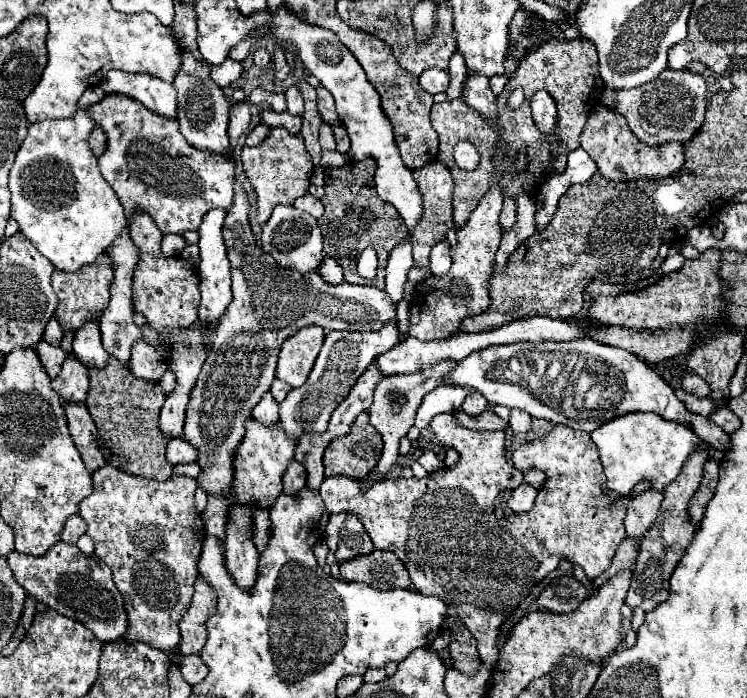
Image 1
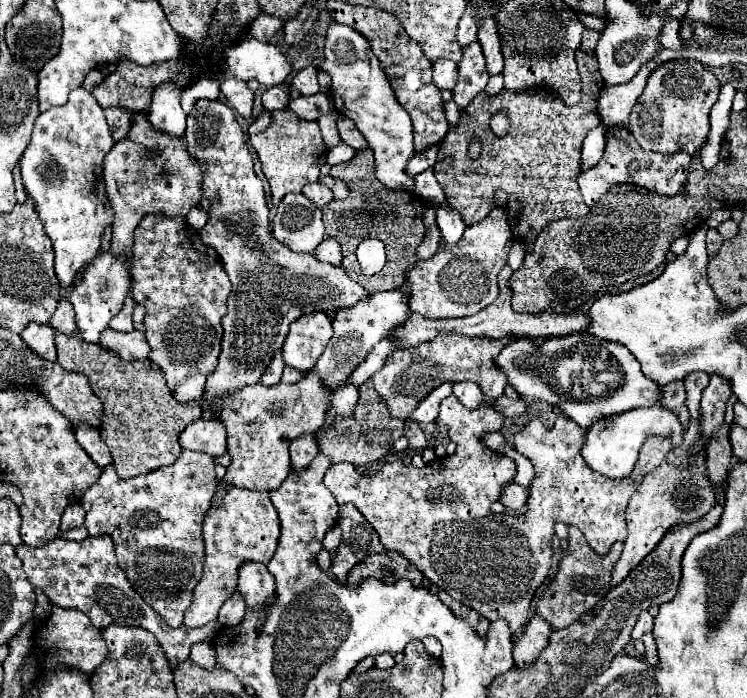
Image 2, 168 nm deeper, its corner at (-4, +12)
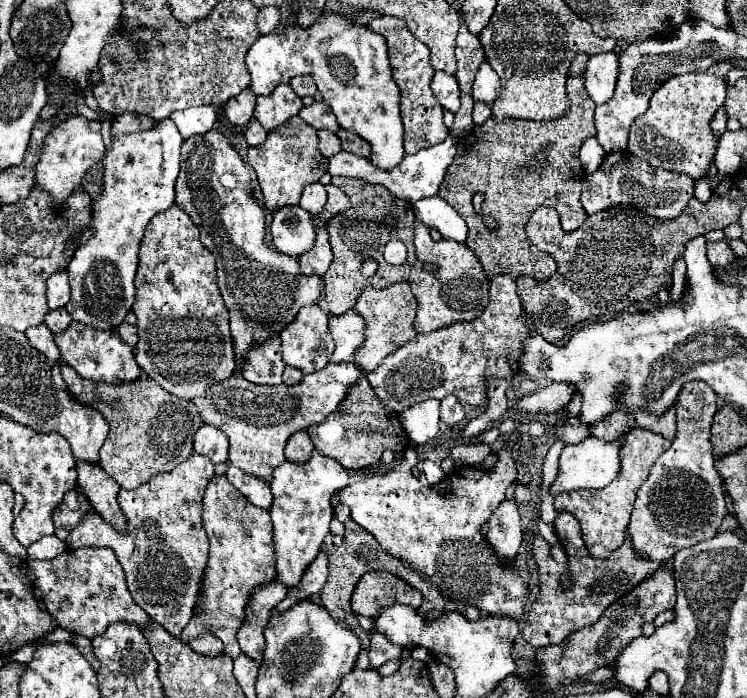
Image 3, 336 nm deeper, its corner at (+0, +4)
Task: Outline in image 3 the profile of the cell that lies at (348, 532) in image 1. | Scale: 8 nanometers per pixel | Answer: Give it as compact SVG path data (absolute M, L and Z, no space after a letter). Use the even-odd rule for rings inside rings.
M346 520L346 532L344 532L344 540L340 546L332 546L332 548L324 548L324 552L328 554L328 580L324 584L324 588L320 590L320 604L328 610L328 614L342 626L342 628L348 628L348 630L354 630L356 636L360 636L360 642L362 642L362 650L360 650L360 656L354 664L354 668L364 668L364 670L370 670L370 660L368 660L368 648L370 648L370 638L368 634L360 628L352 608L350 608L350 596L356 588L356 584L360 582L360 578L366 574L366 572L388 572L388 574L394 574L398 578L402 578L406 584L410 584L412 588L416 588L430 604L432 608L440 610L444 606L444 600L438 592L436 586L432 586L424 576L420 576L420 572L412 570L406 562L402 562L400 558L384 552L380 548L380 544L376 542L376 538L364 530L362 526L358 526L354 520Z

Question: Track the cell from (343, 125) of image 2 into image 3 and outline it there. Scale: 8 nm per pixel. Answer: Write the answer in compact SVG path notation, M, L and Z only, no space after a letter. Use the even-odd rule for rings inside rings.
M344 128L338 130L338 136L340 136L340 140L342 140L342 150L352 152L352 154L356 154L356 156L364 156L364 158L370 156L370 144L368 144L364 138L360 138L360 136L356 136L354 132L348 132L348 130L344 130Z

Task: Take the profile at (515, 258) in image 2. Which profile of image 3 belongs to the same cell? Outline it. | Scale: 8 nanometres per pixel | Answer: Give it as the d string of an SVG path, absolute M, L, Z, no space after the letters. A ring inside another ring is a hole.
M494 276L490 280L490 302L476 320L450 324L430 334L418 334L386 356L366 378L376 396L394 412L402 412L426 398L442 400L448 394L454 394L460 404L480 406L486 400L486 376L512 378L520 372L518 360L522 354L522 340L528 336L520 312L522 304L512 278Z

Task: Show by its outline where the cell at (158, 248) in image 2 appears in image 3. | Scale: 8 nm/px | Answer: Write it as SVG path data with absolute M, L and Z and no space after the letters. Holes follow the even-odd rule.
M172 206L160 214L156 214L146 226L142 244L140 244L140 264L136 272L136 302L132 312L138 322L138 344L136 344L136 362L144 370L144 374L156 380L164 390L172 392L178 398L198 398L216 382L234 374L234 348L228 326L228 308L220 296L220 288L216 284L216 266L214 256L200 242L200 230L190 220L190 216Z

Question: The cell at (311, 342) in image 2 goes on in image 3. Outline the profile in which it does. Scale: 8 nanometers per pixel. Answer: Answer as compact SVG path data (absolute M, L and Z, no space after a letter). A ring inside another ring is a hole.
M318 304L300 308L300 312L296 314L296 320L292 320L292 324L288 324L288 328L282 330L280 338L282 338L282 360L288 366L302 370L304 374L318 372L326 368L326 364L330 362L334 340L328 332L328 314Z

